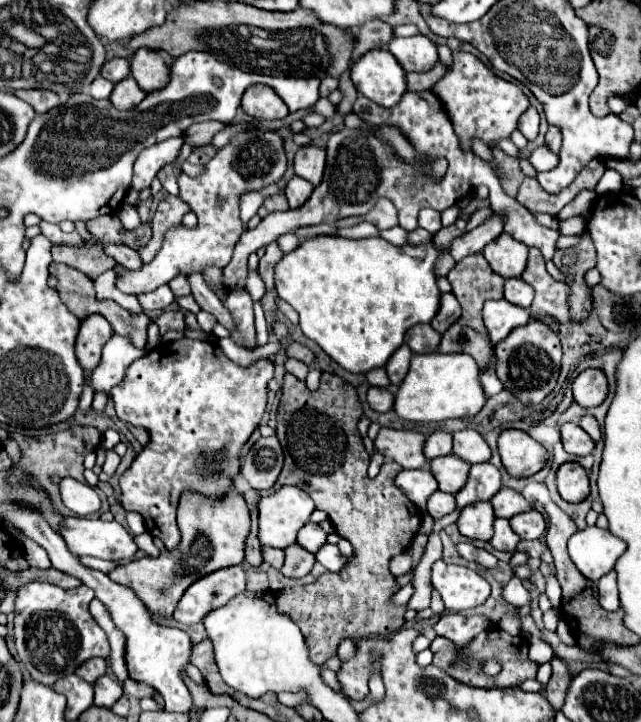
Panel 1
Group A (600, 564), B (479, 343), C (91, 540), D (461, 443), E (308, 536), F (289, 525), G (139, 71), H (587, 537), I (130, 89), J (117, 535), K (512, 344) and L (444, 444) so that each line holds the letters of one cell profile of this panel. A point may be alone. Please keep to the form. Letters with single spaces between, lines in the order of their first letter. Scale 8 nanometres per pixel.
A H
B
C J
D
E
F
G
I
K
L

